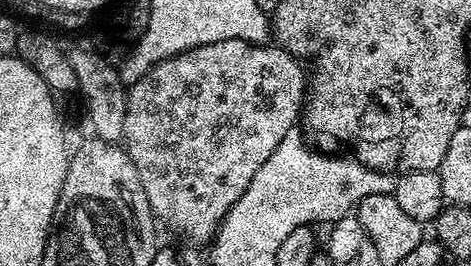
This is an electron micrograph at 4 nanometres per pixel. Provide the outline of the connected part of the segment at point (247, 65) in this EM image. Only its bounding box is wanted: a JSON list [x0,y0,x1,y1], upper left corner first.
[121,39,305,244]

